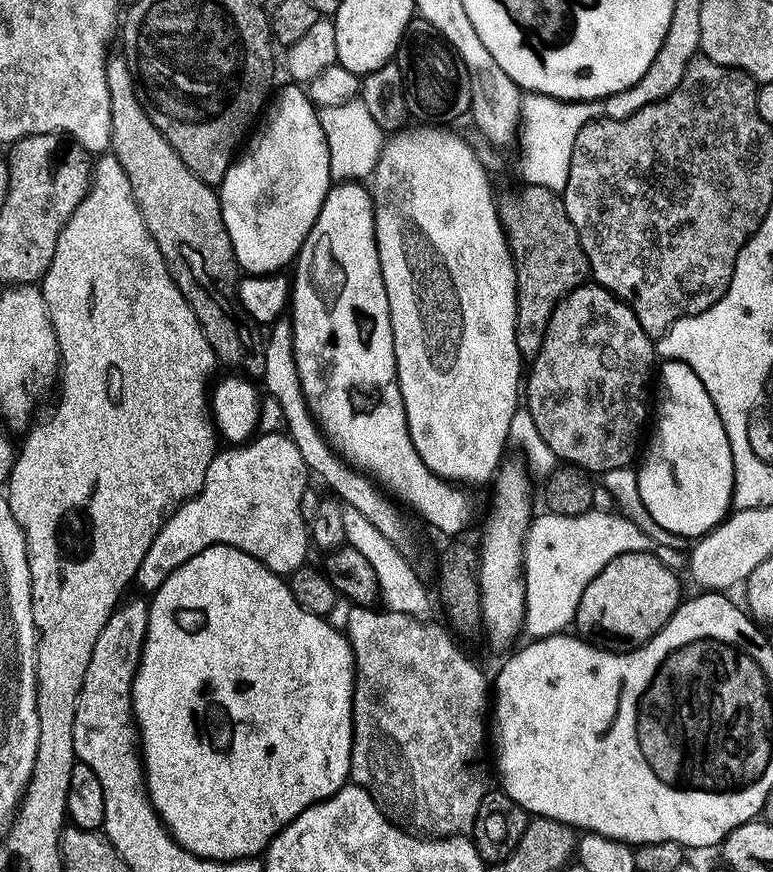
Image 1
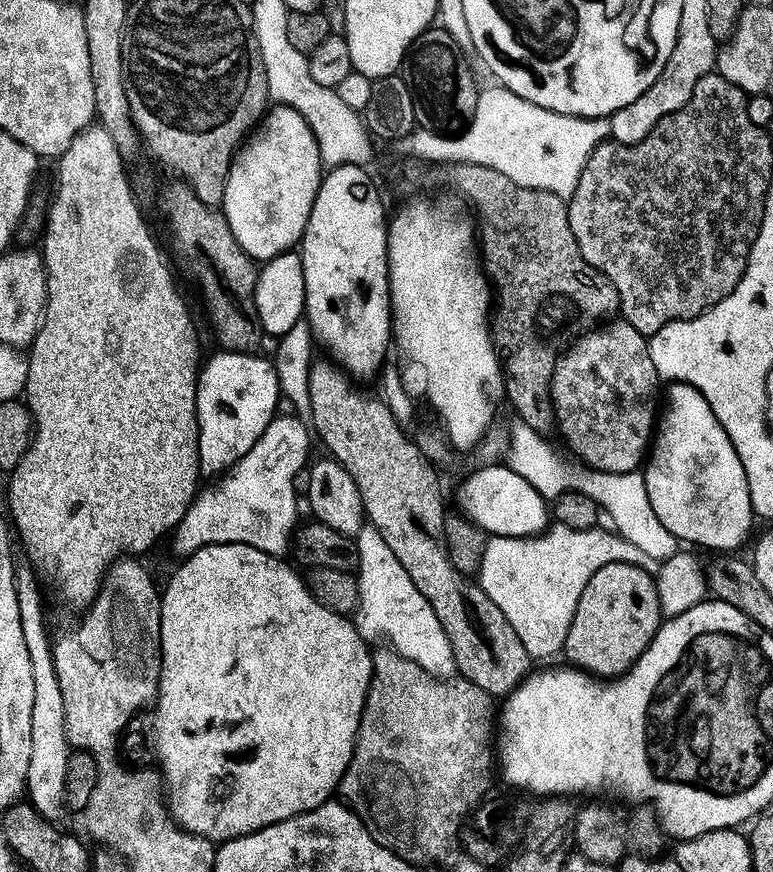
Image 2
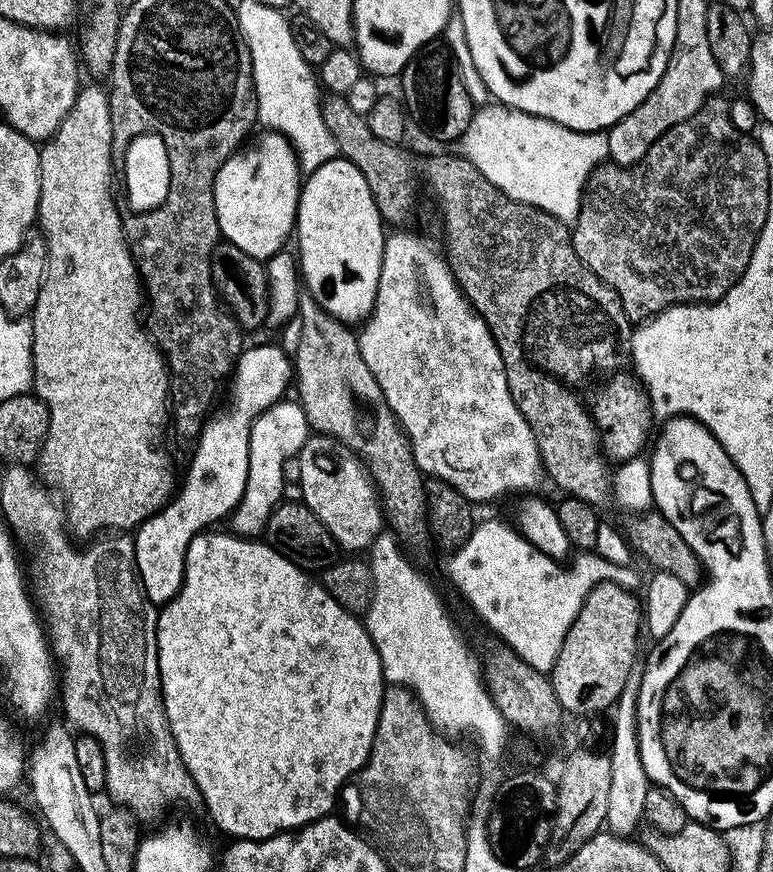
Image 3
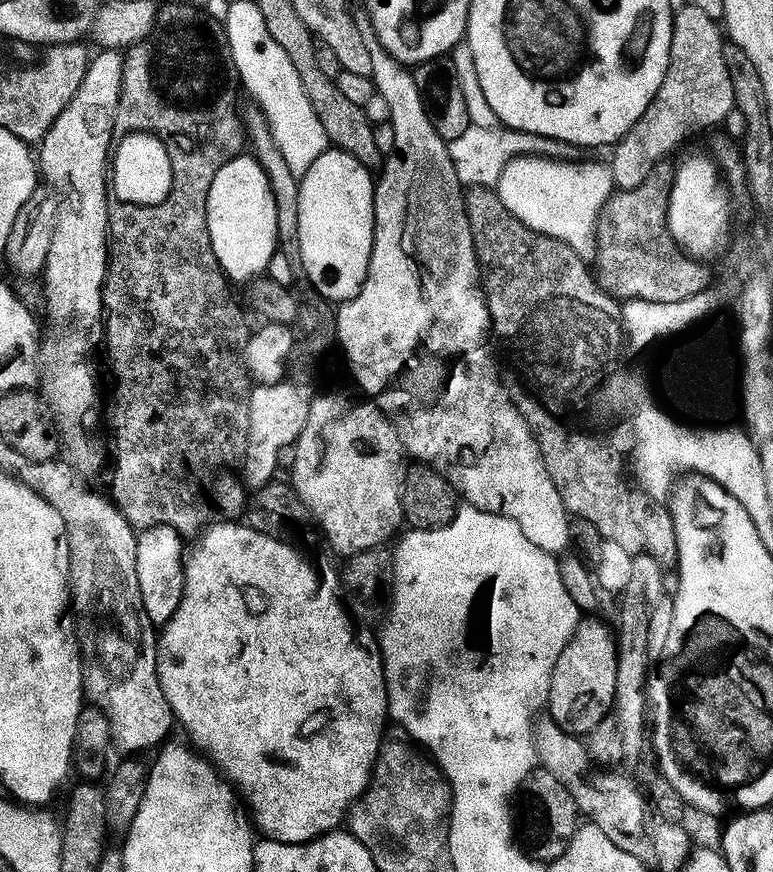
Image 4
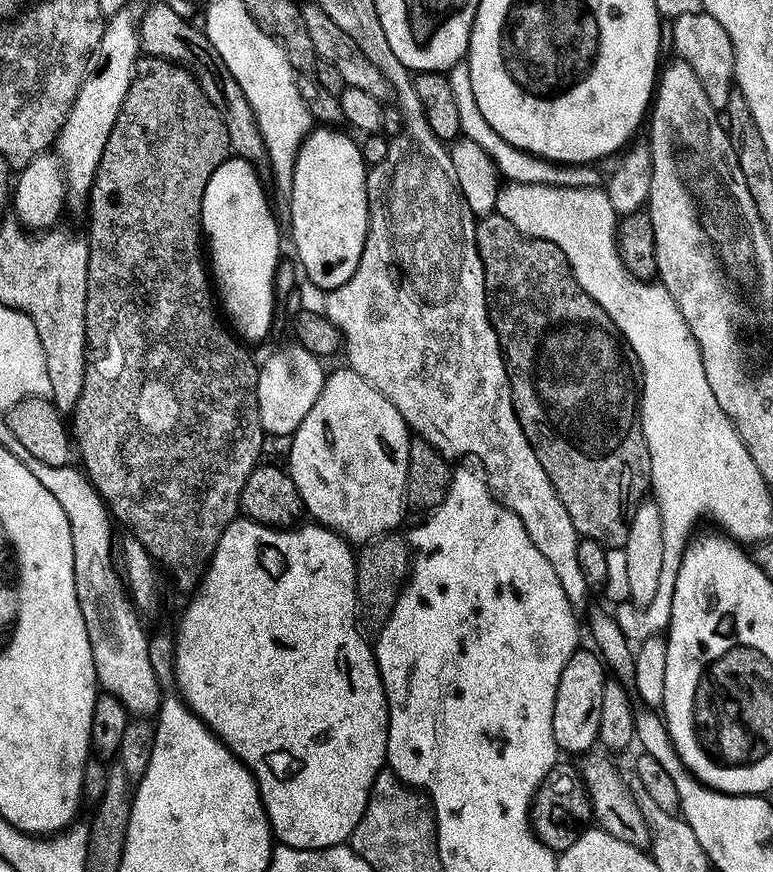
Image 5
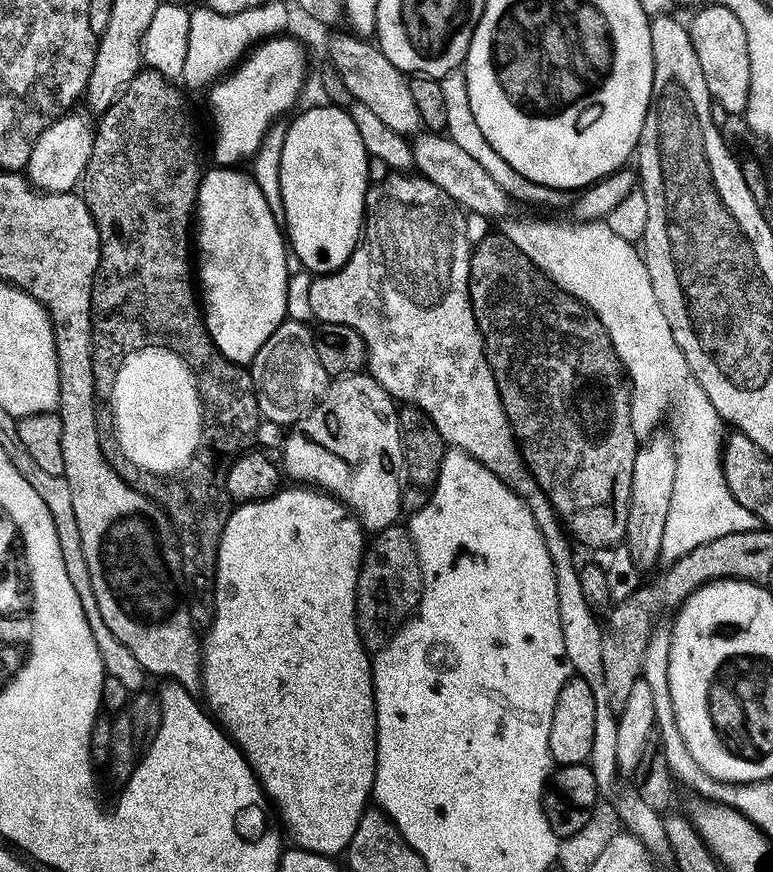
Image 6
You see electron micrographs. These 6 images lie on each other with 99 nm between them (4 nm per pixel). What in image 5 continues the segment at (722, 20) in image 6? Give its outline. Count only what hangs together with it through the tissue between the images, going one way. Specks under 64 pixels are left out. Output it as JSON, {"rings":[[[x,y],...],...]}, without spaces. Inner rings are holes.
{"rings":[[[708,12],[698,14],[682,14],[671,21],[672,48],[675,55],[684,60],[698,76],[698,82],[706,90],[706,98],[717,109],[727,109],[728,96],[734,91],[734,77],[736,62],[734,60],[734,46],[730,42],[730,34],[722,30],[722,26]]]}

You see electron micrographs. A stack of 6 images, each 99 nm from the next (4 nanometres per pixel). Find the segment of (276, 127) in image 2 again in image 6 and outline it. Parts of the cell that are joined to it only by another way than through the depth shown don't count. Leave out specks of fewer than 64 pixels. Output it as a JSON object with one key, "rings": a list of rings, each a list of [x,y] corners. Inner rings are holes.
{"rings":[[[212,166],[212,169],[205,171],[200,177],[200,189],[196,195],[196,206],[194,209],[195,219],[200,224],[200,233],[195,233],[194,244],[200,247],[200,268],[198,264],[198,292],[202,297],[202,315],[204,317],[205,326],[208,328],[209,336],[214,342],[214,346],[218,346],[218,350],[229,360],[235,364],[251,365],[252,359],[258,354],[258,350],[262,350],[262,342],[266,342],[266,338],[270,338],[270,334],[274,334],[274,330],[278,330],[278,326],[289,315],[288,312],[288,280],[290,273],[286,270],[286,236],[282,231],[281,221],[274,218],[274,214],[270,214],[270,206],[266,206],[266,198],[262,198],[262,190],[258,190],[256,181],[252,179],[247,171],[239,172],[241,169],[236,166]]]}

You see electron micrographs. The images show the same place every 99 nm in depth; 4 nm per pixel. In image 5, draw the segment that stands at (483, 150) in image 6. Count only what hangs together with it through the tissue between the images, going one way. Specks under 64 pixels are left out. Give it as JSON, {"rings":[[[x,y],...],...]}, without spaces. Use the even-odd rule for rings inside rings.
{"rings":[[[461,62],[455,64],[447,73],[450,82],[450,90],[454,94],[454,103],[458,106],[458,122],[460,123],[460,136],[470,142],[476,142],[478,146],[482,146],[482,150],[486,152],[496,164],[499,175],[505,181],[513,184],[553,184],[556,188],[595,188],[601,183],[600,172],[595,163],[591,164],[553,164],[550,160],[542,160],[538,156],[531,156],[529,152],[524,152],[520,148],[510,146],[510,142],[506,142],[506,138],[502,138],[498,134],[498,130],[494,130],[494,126],[490,126],[490,122],[486,122],[486,118],[482,118],[482,110],[478,110],[478,101],[474,98],[474,85],[470,83],[470,70],[467,63]]]}

